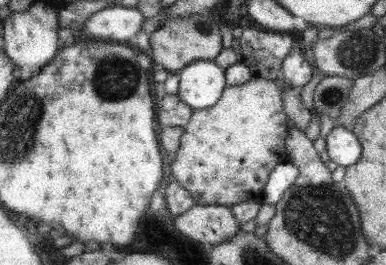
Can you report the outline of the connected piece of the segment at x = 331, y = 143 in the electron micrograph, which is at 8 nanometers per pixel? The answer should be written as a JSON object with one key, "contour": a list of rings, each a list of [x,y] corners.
{"contour":[[[335,125],[334,128],[324,137],[325,151],[329,161],[333,161],[341,167],[353,165],[359,159],[359,143],[351,130]]]}

